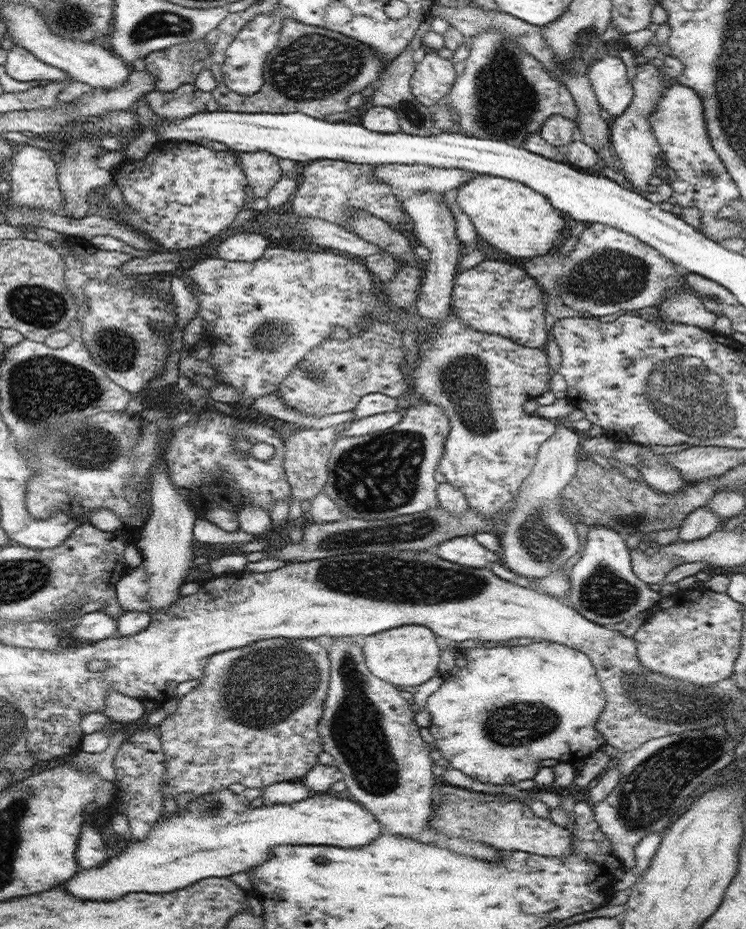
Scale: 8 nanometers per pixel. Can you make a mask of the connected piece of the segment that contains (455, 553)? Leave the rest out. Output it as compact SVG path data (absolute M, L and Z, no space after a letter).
M472 535L456 536L439 544L437 550L444 560L470 568L486 567L501 560L499 555L484 548Z

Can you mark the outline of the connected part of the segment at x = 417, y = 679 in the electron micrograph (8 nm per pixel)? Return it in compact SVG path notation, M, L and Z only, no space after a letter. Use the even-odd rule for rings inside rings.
M419 624L391 628L360 639L366 668L374 676L397 687L418 686L439 673L442 641L430 630Z

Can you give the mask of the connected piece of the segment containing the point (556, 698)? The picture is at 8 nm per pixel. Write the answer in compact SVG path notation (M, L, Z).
M521 641L516 646L498 646L492 648L474 647L468 649L458 649L455 654L455 665L453 669L445 675L445 680L440 688L427 698L425 706L431 714L431 725L428 726L435 741L430 744L431 748L437 748L442 752L442 763L448 768L456 768L461 770L468 776L480 782L489 782L492 784L513 784L520 780L530 780L536 776L538 769L541 767L540 762L547 758L554 758L562 762L571 763L573 765L581 765L581 763L590 756L595 750L603 748L606 745L605 738L598 732L596 723L599 716L605 709L605 692L603 691L601 682L598 680L594 665L588 658L587 654L580 652L579 649L570 648L565 644L558 644L552 641Z

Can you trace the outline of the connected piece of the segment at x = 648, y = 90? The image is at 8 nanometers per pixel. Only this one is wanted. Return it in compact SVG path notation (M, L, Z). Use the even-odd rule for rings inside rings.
M652 64L638 65L633 80L632 102L620 116L610 121L611 143L619 162L619 170L616 172L621 173L632 184L634 192L640 196L648 194L647 186L654 182L652 172L664 160L662 149L654 136L649 118L654 112L658 97L670 82L670 79L664 76L656 66L652 66Z

